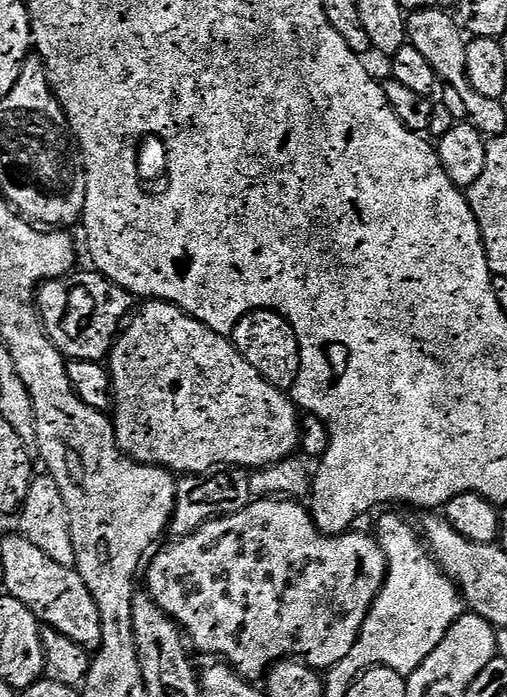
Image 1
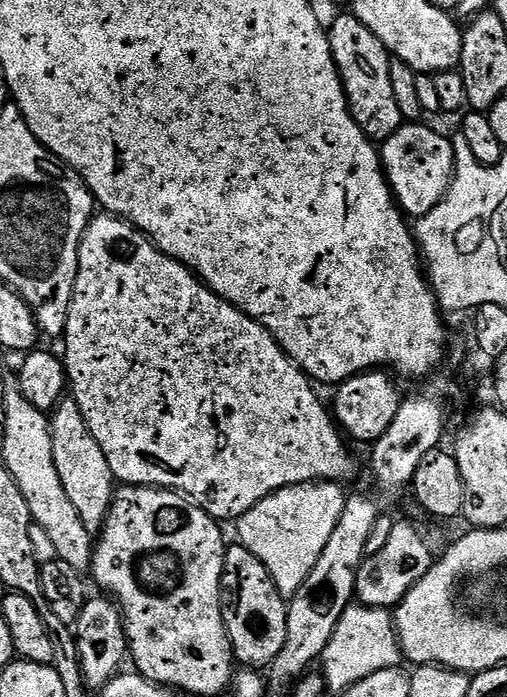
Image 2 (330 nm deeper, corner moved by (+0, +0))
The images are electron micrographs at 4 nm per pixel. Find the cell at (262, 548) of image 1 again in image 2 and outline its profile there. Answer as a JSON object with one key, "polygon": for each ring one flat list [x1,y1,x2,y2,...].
{"polygon":[[408,520,402,521,401,524,399,522,393,523,392,533,386,546,382,546,382,550,378,550,378,554,365,556,364,561,360,563,360,569,356,575,355,599,366,607,395,609,406,598,409,590,431,570,433,563,434,555,432,556,432,548,428,545,427,538]]}

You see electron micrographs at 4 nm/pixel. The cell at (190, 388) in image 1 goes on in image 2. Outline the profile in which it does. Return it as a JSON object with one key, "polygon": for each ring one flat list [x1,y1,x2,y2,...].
{"polygon":[[100,214,88,224,88,230,80,243,78,278,74,286,74,298,68,307,62,343,62,359,64,369,68,372,71,399,75,400,78,410,82,410,82,418,86,418,90,434,94,434,94,442,102,446,102,454,106,454,106,462,110,462,110,470,121,485,166,488,188,497,203,512,209,512,217,522,235,522,242,514,246,514,246,510,283,488,313,482,345,482,356,476,356,460,344,445,345,437,333,413,324,409,319,394,312,389,313,381,282,351,280,343,258,321,212,291,181,260,170,258,158,250,144,233,119,216]]}

